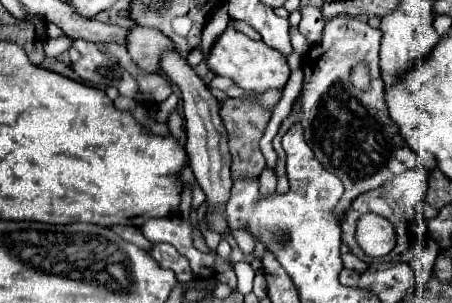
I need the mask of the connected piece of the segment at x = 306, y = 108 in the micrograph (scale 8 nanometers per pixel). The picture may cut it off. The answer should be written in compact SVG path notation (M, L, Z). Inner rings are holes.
M336 16L324 24L322 38L318 46L312 46L306 54L306 64L302 70L310 72L304 74L304 84L298 98L298 108L290 112L288 118L282 120L278 134L274 136L274 150L278 154L276 176L278 176L278 192L286 192L286 168L284 168L284 150L282 150L282 136L294 124L302 122L304 136L308 146L314 150L318 162L326 166L332 174L336 174L344 182L344 196L338 204L338 218L344 218L344 212L352 204L352 200L368 190L382 186L390 176L422 166L426 170L436 168L436 158L422 160L418 154L402 140L396 122L388 114L388 106L384 100L384 82L380 72L380 42L382 32L378 28L368 26L366 20L358 18L344 18ZM356 62L368 62L372 72L372 90L358 92L348 82L348 72Z

